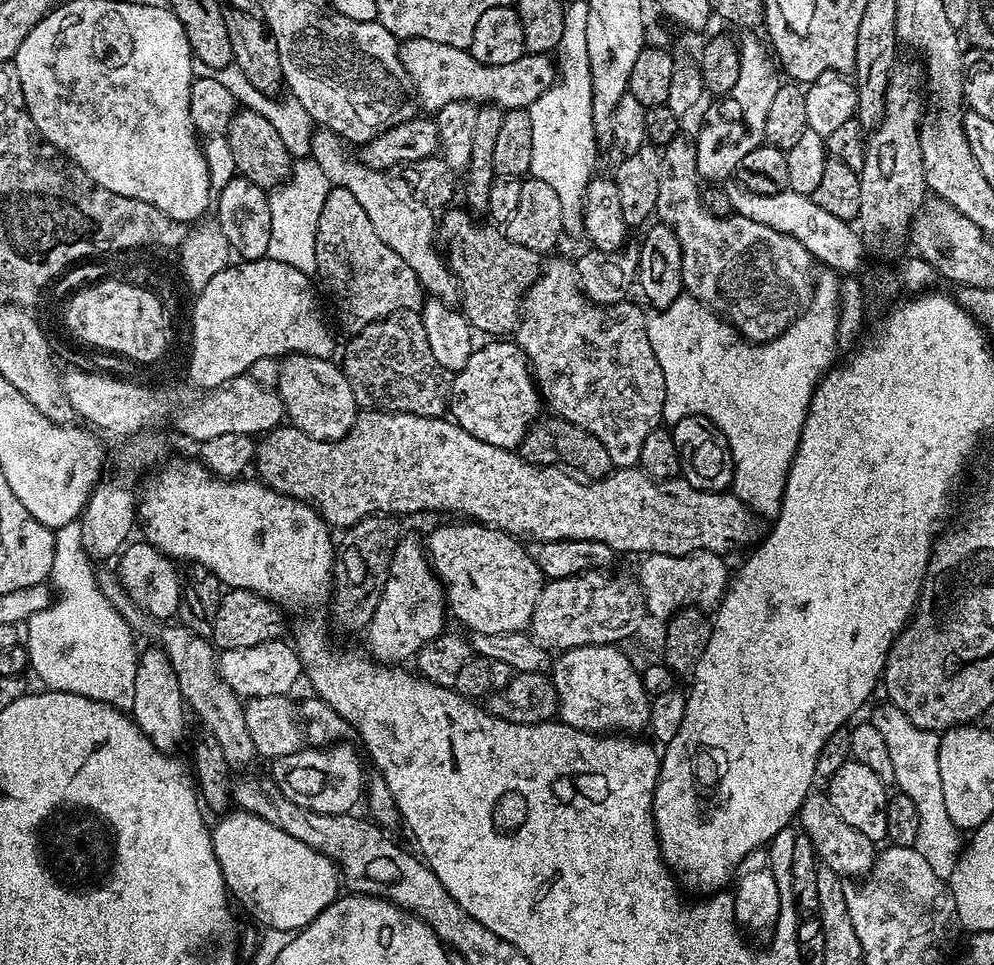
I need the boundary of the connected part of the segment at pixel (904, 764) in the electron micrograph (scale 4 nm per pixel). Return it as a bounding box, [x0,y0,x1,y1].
[870,702,962,874]

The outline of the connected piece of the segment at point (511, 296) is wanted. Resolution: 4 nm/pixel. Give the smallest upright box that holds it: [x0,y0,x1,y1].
[438,207,541,338]

